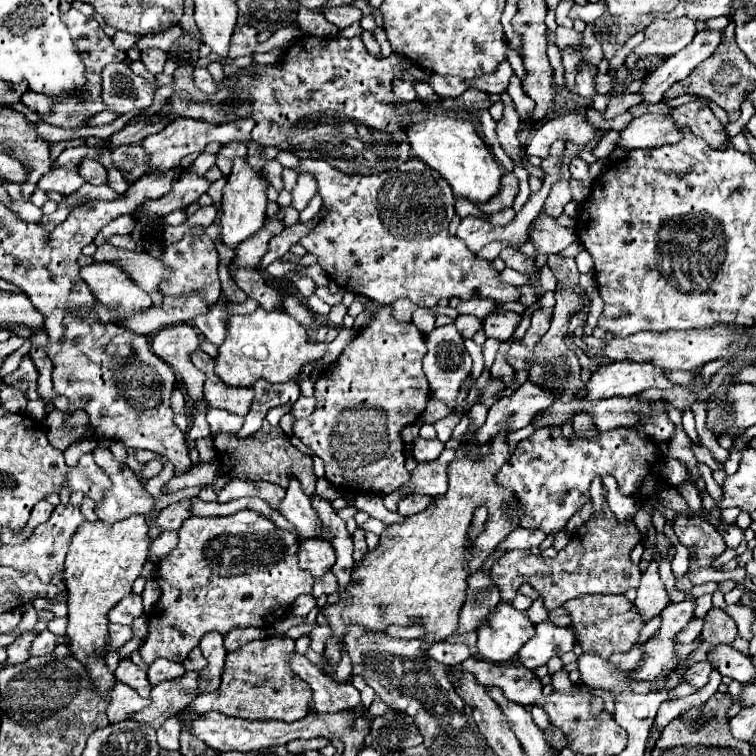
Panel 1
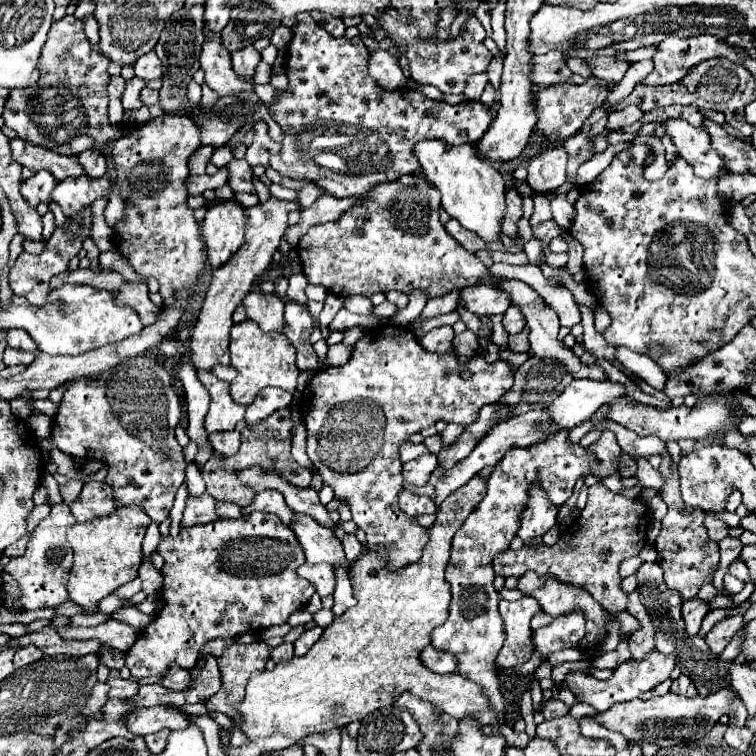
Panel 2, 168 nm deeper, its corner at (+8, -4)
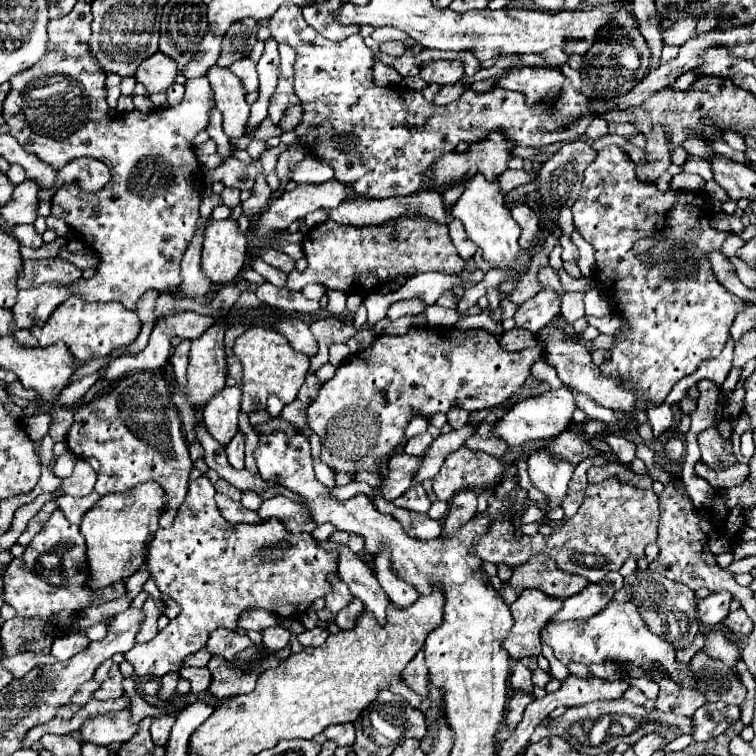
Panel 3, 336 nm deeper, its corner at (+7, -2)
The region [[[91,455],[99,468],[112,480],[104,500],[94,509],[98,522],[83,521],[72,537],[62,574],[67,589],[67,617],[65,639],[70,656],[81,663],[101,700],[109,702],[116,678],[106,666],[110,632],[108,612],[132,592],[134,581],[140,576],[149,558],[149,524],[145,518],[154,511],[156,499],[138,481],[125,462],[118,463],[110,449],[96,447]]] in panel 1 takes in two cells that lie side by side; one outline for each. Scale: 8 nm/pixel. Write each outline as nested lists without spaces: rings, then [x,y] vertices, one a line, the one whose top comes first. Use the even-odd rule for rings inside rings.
[[[97,446],[96,449],[91,452],[91,455],[99,468],[101,468],[102,471],[106,473],[107,477],[112,480],[112,486],[109,491],[104,494],[104,500],[97,503],[94,509],[95,515],[100,521],[114,523],[135,514],[143,516],[150,515],[150,513],[154,511],[156,499],[146,491],[144,484],[138,481],[137,475],[135,475],[134,471],[132,471],[125,462],[118,463],[109,448]]]
[[[140,514],[114,523],[83,521],[74,533],[65,557],[62,578],[67,589],[66,643],[70,656],[84,666],[98,697],[107,702],[111,700],[111,691],[117,682],[105,661],[110,641],[108,612],[133,593],[134,581],[149,558],[148,529],[145,516]]]

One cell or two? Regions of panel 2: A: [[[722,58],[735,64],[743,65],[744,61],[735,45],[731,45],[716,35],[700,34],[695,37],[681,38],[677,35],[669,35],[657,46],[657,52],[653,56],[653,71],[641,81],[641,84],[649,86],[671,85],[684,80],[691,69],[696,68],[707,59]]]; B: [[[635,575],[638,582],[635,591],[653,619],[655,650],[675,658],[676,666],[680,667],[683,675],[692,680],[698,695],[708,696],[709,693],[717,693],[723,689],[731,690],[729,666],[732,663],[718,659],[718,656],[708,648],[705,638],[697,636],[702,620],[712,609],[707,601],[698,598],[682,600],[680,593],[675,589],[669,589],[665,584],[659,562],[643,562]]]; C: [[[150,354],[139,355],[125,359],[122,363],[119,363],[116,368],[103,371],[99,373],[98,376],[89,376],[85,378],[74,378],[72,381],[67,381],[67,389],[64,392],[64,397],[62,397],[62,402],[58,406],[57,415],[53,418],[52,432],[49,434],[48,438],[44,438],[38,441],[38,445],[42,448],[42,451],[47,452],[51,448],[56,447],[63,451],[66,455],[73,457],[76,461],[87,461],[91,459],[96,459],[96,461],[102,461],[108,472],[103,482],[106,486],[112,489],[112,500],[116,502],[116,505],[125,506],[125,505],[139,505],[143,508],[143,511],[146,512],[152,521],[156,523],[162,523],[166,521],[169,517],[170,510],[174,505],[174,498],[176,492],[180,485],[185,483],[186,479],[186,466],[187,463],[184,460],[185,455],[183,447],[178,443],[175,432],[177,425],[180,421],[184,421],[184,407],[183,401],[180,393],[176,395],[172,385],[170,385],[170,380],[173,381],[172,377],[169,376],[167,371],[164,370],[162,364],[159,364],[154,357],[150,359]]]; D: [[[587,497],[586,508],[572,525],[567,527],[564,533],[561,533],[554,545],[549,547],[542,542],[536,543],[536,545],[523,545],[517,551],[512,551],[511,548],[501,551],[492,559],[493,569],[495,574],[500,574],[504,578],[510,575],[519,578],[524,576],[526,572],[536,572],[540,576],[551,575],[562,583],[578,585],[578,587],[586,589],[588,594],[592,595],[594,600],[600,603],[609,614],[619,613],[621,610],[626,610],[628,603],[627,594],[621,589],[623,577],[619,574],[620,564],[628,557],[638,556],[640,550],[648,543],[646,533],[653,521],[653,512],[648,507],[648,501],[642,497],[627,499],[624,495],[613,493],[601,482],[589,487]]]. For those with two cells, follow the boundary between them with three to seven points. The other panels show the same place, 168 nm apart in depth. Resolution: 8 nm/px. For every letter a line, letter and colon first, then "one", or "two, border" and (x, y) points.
A: one
B: two, border (684, 600), (681, 605), (684, 628), (689, 635), (696, 636)
C: one
D: one

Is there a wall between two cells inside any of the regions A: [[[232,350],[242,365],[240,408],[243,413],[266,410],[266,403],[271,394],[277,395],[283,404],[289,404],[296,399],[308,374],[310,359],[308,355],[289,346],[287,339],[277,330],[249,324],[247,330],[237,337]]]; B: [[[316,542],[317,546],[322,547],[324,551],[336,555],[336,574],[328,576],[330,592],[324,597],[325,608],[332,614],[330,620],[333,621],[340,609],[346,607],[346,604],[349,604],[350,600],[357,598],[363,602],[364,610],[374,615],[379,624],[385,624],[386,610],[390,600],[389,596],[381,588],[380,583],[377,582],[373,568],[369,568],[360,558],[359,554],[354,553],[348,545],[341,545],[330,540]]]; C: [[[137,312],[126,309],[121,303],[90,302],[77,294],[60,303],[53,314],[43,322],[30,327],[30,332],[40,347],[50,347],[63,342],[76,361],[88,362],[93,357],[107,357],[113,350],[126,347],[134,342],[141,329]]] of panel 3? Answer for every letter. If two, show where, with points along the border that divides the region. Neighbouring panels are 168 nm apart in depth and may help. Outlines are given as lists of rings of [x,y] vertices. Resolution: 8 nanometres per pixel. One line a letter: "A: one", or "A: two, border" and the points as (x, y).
A: one
B: two, border (335, 574), (348, 586), (353, 597)
C: one

